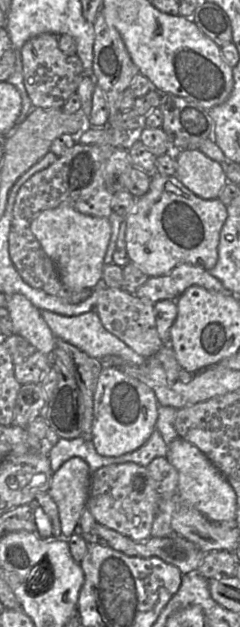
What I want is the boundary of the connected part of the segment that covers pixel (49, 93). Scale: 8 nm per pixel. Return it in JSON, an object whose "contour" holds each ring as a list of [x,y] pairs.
{"contour":[[[44,33],[28,40],[20,50],[26,92],[35,108],[62,109],[69,97],[76,93],[84,76],[84,68],[77,55],[66,55],[58,46],[58,37]]]}

